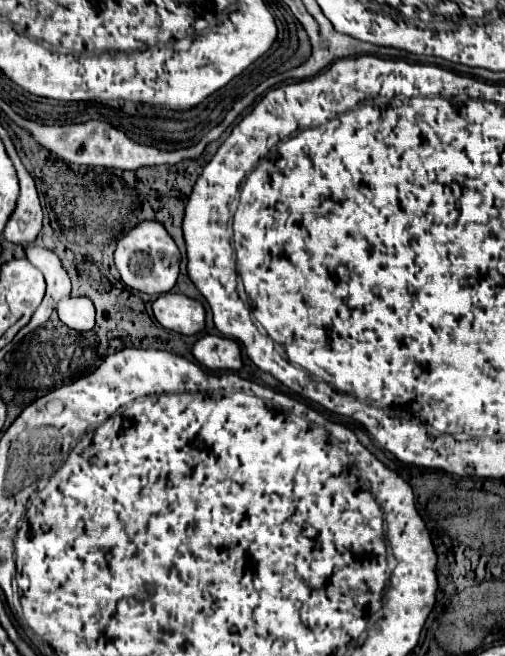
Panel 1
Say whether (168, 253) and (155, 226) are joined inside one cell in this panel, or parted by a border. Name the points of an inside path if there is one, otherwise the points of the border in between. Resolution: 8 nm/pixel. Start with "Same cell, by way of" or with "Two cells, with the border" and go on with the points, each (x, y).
Same cell, by way of (152, 241)

